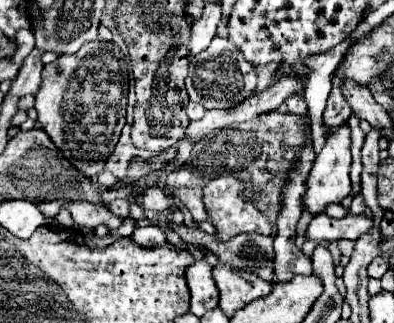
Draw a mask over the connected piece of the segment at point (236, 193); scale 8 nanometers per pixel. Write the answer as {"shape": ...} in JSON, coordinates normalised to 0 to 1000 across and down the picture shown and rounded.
{"shape":[[[553,548],[518,579],[518,641],[533,666],[538,697],[553,715],[553,746],[579,746],[604,721],[660,721],[660,728],[690,721],[680,678],[629,616],[614,610],[614,585],[619,573],[594,548]]]}

